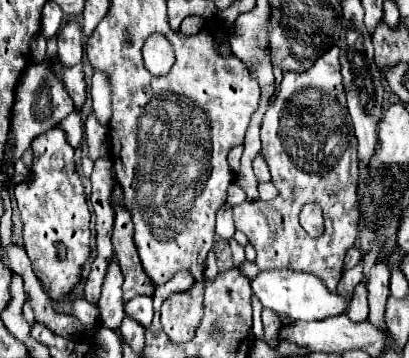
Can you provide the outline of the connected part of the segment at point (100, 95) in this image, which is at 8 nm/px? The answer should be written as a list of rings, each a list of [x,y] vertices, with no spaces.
[[[95,72],[91,80],[91,98],[97,120],[107,126],[111,120],[111,90],[107,84],[107,76],[103,72]]]

